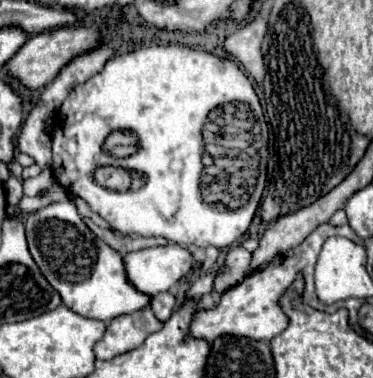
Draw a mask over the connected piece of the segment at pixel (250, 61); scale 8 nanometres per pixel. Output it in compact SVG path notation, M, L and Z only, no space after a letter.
M258 16L254 22L246 24L244 28L236 30L224 40L226 52L232 54L242 64L242 68L256 80L258 86L262 86L266 74L262 52L260 52L264 34L266 34L266 20Z

